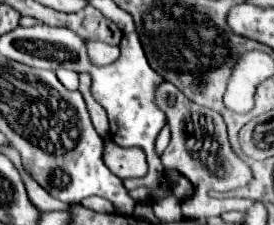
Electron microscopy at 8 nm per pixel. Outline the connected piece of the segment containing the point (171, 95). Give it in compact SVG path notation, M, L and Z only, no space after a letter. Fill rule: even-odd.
M163 83L157 91L157 105L167 115L167 123L171 125L171 143L161 155L161 163L165 169L175 169L183 177L187 177L195 191L233 191L251 183L253 175L249 165L231 149L227 137L227 125L223 117L209 109L187 99L173 83Z

